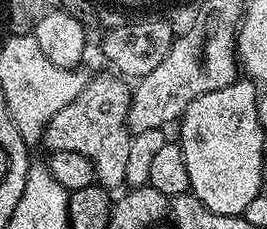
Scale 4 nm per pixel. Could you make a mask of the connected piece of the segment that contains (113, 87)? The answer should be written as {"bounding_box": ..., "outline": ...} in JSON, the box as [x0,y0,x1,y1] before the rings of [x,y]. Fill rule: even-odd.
{"bounding_box":[41,76,133,191],"outline":[[[110,76],[95,77],[92,81],[90,78],[73,103],[61,107],[61,111],[42,126],[41,133],[47,151],[77,151],[77,155],[85,155],[92,164],[96,182],[108,191],[116,191],[122,190],[125,185],[125,166],[133,136],[127,127],[131,89],[122,76]]]}

